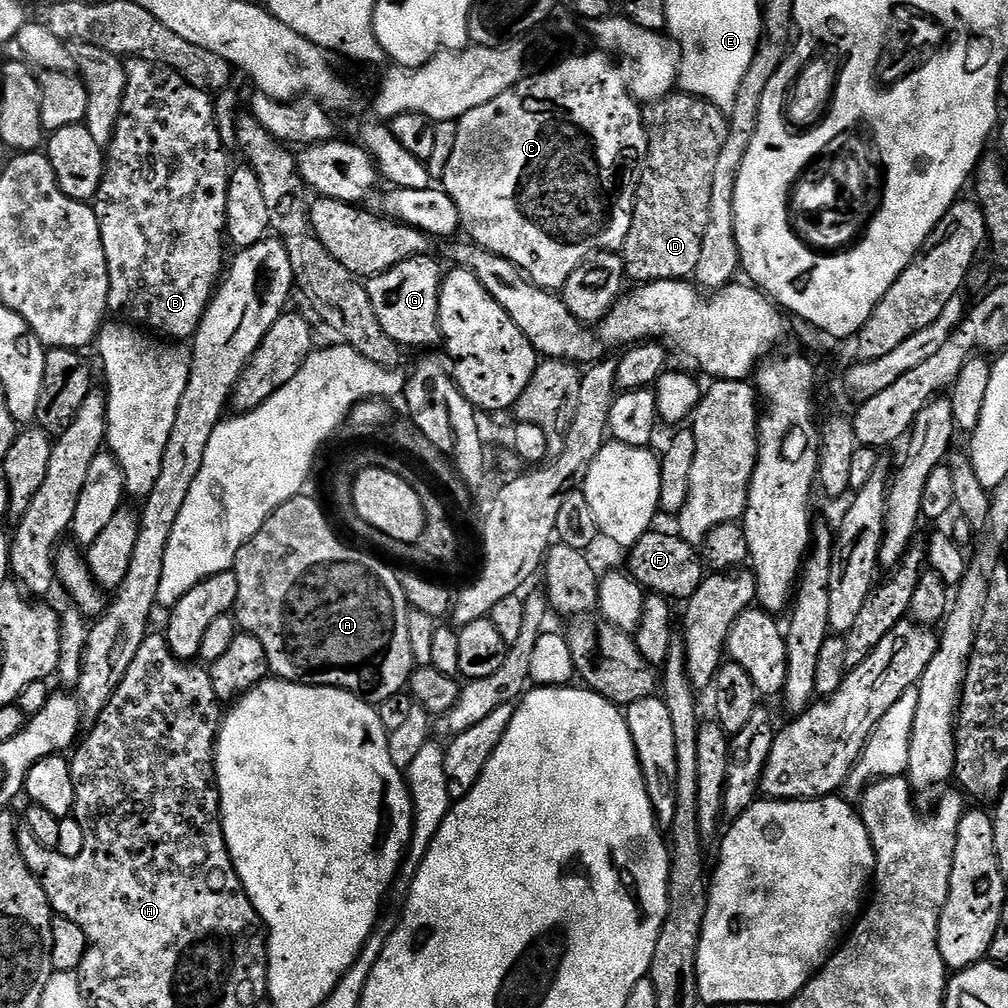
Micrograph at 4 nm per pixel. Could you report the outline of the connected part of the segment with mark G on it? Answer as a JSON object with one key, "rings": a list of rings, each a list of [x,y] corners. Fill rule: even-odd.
{"rings":[[[431,255],[415,256],[406,262],[398,262],[398,266],[371,277],[366,284],[370,294],[370,302],[374,306],[374,314],[378,314],[378,322],[382,322],[382,330],[386,330],[386,334],[390,334],[392,341],[400,345],[401,349],[404,350],[408,350],[408,348],[424,348],[420,350],[428,350],[431,349],[428,348],[431,344],[441,343],[442,340],[440,335],[442,271],[440,272],[439,262],[432,259]]]}

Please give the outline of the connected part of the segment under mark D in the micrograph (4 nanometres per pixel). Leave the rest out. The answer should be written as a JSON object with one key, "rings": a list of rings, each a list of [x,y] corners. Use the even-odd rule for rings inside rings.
{"rings":[[[669,94],[643,109],[644,126],[648,130],[648,157],[640,171],[636,187],[636,209],[632,215],[630,234],[622,249],[624,274],[637,285],[656,280],[688,280],[695,277],[698,258],[702,254],[702,238],[710,222],[710,186],[714,182],[714,165],[718,153],[726,146],[728,117],[701,96]]]}

